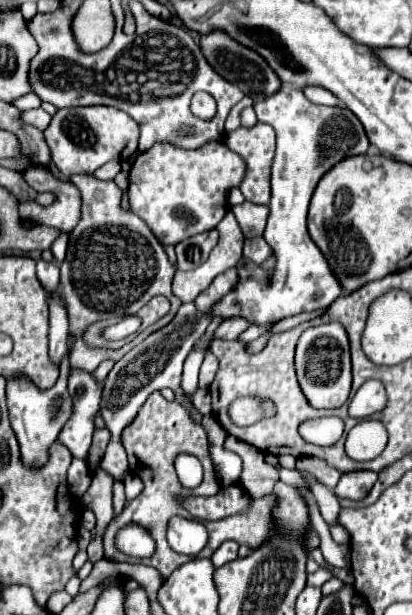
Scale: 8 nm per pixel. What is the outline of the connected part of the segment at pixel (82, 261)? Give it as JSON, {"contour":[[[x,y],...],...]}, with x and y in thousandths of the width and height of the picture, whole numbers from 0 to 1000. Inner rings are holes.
{"contour":[[[189,285],[170,291],[199,317],[199,356],[170,376],[160,421],[146,431],[146,483],[155,486],[165,525],[165,541],[180,548],[180,561],[170,571],[170,597],[184,593],[189,600],[233,600],[252,584],[289,587],[311,571],[330,564],[359,541],[408,528],[427,512],[442,489],[417,476],[413,460],[422,450],[422,434],[413,431],[398,402],[374,385],[364,369],[330,353],[296,340],[296,311],[282,304],[277,294],[243,294],[223,285]],[[374,480],[398,480],[422,493],[398,519],[379,522],[369,532],[340,538],[330,554],[311,558],[291,567],[252,567],[252,564],[214,564],[204,558],[204,538],[233,522],[267,519],[267,515],[306,515],[325,512],[340,499],[350,499]]]}

